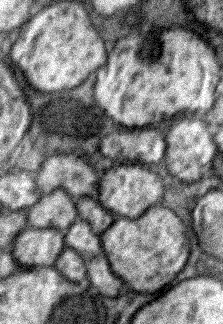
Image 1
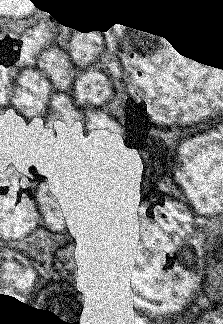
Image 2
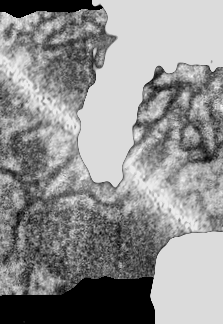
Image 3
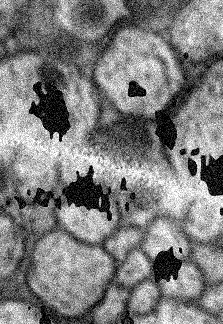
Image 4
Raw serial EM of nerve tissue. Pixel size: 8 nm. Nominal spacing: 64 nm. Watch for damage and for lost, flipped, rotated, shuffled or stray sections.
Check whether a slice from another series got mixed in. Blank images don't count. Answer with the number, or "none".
3

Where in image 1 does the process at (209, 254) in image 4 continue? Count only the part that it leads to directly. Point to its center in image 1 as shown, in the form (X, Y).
(1, 233)

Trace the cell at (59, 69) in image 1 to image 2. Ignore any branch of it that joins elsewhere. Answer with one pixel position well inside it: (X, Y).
(217, 170)

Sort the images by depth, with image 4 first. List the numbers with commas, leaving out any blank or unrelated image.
4, 2, 1

